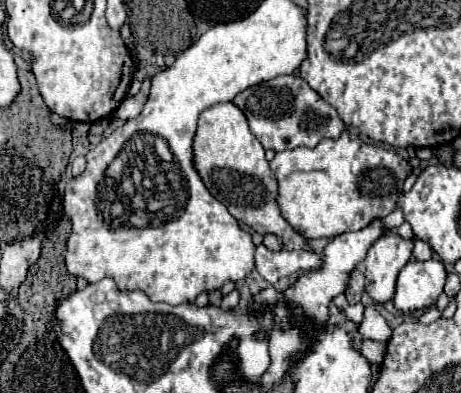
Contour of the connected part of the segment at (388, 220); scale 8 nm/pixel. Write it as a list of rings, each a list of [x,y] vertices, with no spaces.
[[[397,207],[393,213],[389,213],[389,215],[383,219],[383,225],[385,225],[387,229],[393,229],[393,231],[395,231],[403,221],[405,221],[405,219],[403,219],[403,211]]]

